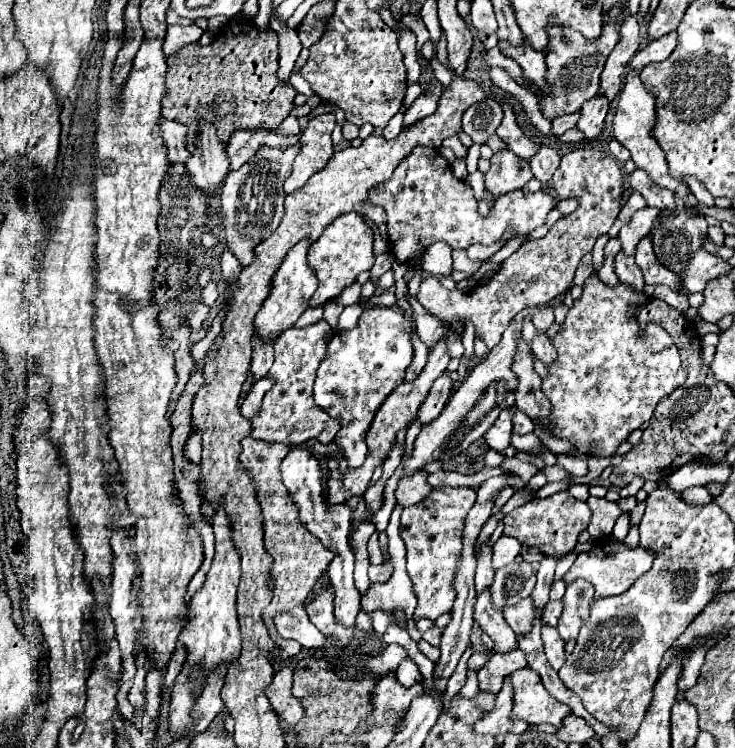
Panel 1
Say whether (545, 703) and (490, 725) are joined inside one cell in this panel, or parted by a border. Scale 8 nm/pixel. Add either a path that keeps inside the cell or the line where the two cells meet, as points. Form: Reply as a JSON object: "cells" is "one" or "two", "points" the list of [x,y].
{"cells":"two","points":[[509,676],[509,680],[512,682],[513,687],[513,707],[509,718],[521,719],[521,722],[526,722],[529,725]]}

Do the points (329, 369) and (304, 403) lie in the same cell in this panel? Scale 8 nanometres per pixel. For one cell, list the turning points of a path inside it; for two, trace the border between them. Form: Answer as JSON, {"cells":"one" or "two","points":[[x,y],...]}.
{"cells":"two","points":[[328,342],[327,355],[322,363],[320,363],[315,378],[313,398],[316,405],[325,409],[328,415],[330,415]]}

